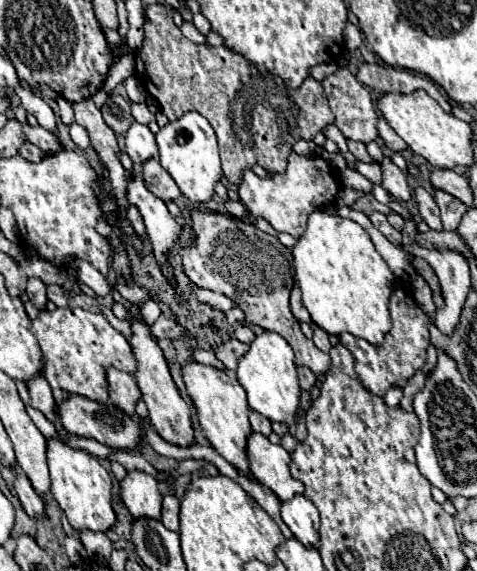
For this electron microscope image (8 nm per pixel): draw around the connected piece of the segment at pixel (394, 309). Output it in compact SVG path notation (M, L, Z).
M396 279L396 287L390 295L388 301L390 307L390 315L392 315L392 329L386 335L384 345L374 347L372 343L368 343L366 339L358 339L350 333L342 333L340 335L340 343L352 353L354 357L354 371L358 375L358 381L364 389L368 389L370 393L384 397L384 393L390 387L404 387L406 381L422 369L424 359L426 359L426 347L430 345L430 333L428 333L428 325L430 319L428 315L418 307L418 303L412 297L410 285L408 281Z

